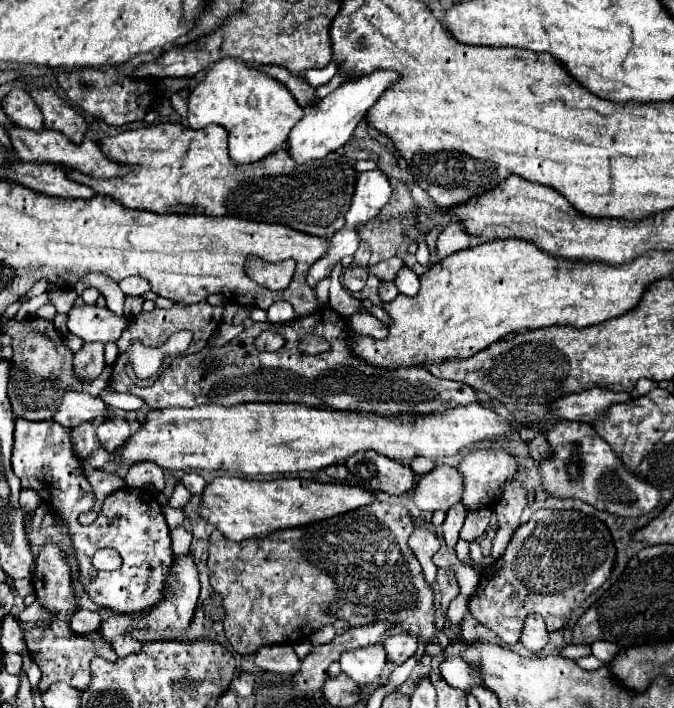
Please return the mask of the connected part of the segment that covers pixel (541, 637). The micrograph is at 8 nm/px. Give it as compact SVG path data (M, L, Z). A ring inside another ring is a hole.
M531 614L527 620L525 620L525 626L523 626L523 634L521 634L521 642L527 650L531 652L539 652L547 642L547 628L545 628L545 622L541 616L537 614Z

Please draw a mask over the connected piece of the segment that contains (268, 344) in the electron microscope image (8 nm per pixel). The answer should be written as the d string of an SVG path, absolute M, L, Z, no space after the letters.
M261 332L259 338L255 340L255 348L257 350L267 350L267 352L277 352L281 350L285 344L285 338L273 332Z

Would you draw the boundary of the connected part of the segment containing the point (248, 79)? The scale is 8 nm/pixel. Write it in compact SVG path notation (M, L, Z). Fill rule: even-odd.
M223 58L213 64L205 72L205 80L199 82L189 94L189 126L203 128L209 124L221 124L229 132L229 156L237 164L263 160L283 148L289 132L301 116L303 108L279 80L255 70L243 60L233 58Z

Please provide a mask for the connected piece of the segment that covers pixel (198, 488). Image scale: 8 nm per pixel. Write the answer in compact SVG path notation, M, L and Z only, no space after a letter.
M187 472L187 474L181 478L181 482L185 484L185 488L187 488L191 494L201 494L203 488L205 488L205 480L203 480L203 476L199 476L197 472Z

